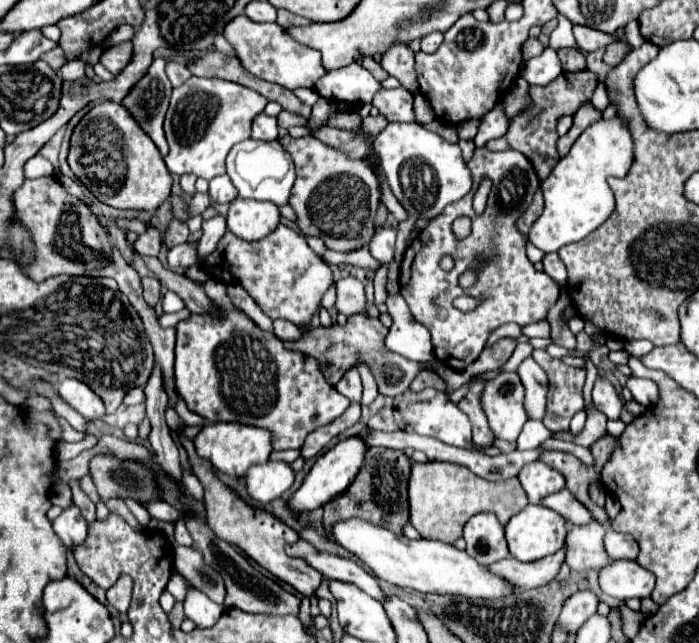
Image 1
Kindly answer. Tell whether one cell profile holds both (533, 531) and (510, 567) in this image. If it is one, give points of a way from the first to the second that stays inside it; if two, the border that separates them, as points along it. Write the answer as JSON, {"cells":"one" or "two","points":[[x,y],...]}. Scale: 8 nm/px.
{"cells":"two","points":[[510,556],[524,562],[538,561],[549,555],[554,555],[566,546]]}

